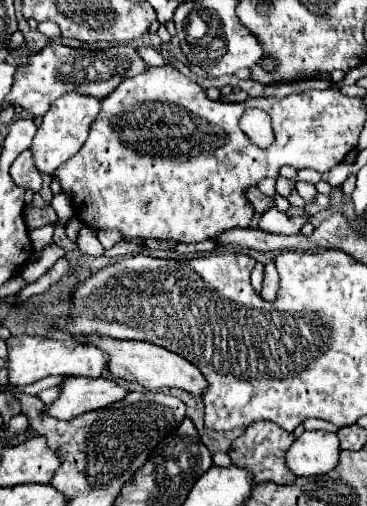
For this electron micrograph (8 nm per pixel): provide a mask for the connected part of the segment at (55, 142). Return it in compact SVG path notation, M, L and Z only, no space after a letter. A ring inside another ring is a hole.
M64 95L64 97L56 99L50 105L48 113L44 115L42 125L30 145L34 159L36 159L36 167L42 173L54 173L60 167L60 163L64 163L66 159L76 155L76 151L80 151L80 147L88 139L88 131L90 131L92 123L96 121L100 109L102 109L100 99L88 97L88 95Z

